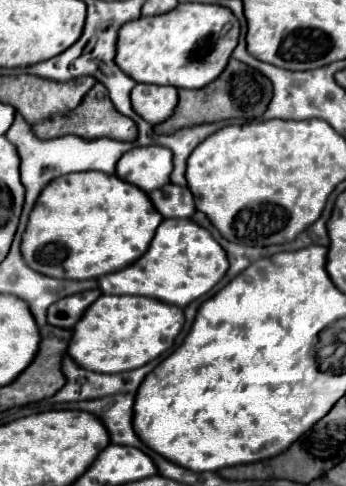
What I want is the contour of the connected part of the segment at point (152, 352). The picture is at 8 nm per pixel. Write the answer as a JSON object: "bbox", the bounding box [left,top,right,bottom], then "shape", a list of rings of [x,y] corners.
{"bbox":[67,294,183,374],"shape":[[[103,294],[93,302],[93,306],[89,306],[81,322],[73,328],[67,354],[79,366],[85,366],[85,370],[99,374],[135,370],[169,350],[181,332],[183,322],[183,310],[177,306],[165,306],[165,302],[153,298],[117,298]]]}

